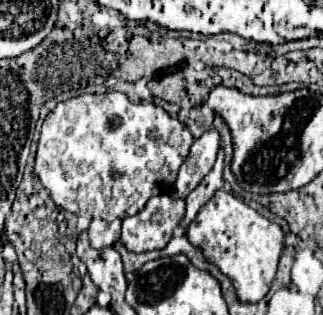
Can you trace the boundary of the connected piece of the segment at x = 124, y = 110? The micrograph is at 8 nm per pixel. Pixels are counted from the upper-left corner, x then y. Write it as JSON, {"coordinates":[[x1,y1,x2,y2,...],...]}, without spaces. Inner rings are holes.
{"coordinates":[[108,91,108,93,94,93,94,95,78,95,78,97,72,97,72,99,66,99,66,101,60,101,50,113,48,117,44,119,42,123,42,131,40,131,40,141,38,141,38,151,36,151,36,165,34,165,34,173,38,175,40,183,44,185,44,189,48,191,50,199,78,215,78,217,86,217,86,219,104,219,104,221,114,221,114,219,124,219,124,217,132,217,136,213,140,213,144,209,144,205,148,203,148,199,152,195,170,195,174,191,174,181,178,177,178,169,180,165,186,161,188,157,188,151,190,151,190,145,194,143,194,137,190,133,190,129,180,123,178,119,170,117,162,107,154,105,154,103,132,103,124,93,118,93,118,91]]}

